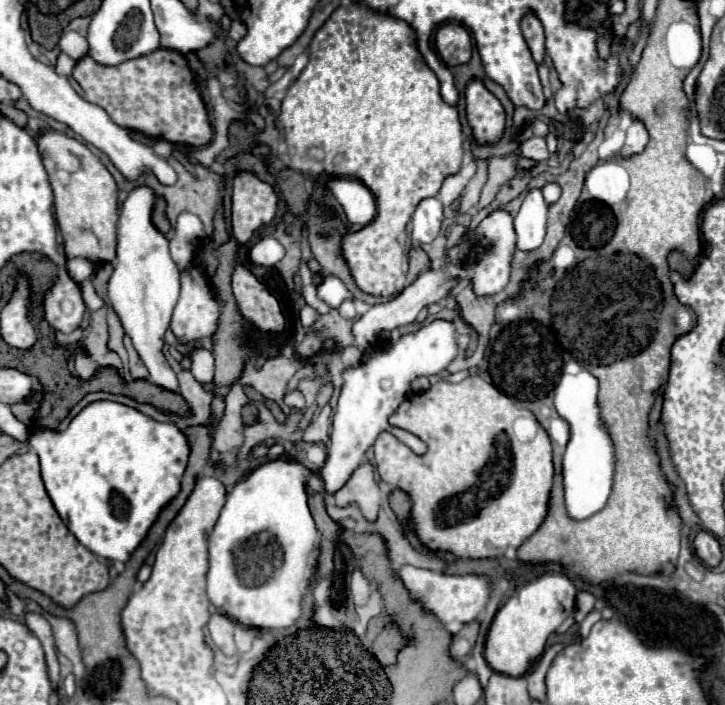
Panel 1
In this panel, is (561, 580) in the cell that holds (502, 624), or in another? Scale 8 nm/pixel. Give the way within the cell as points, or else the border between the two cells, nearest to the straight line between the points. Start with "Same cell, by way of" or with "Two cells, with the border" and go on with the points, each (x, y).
Same cell, by way of (535, 607)

